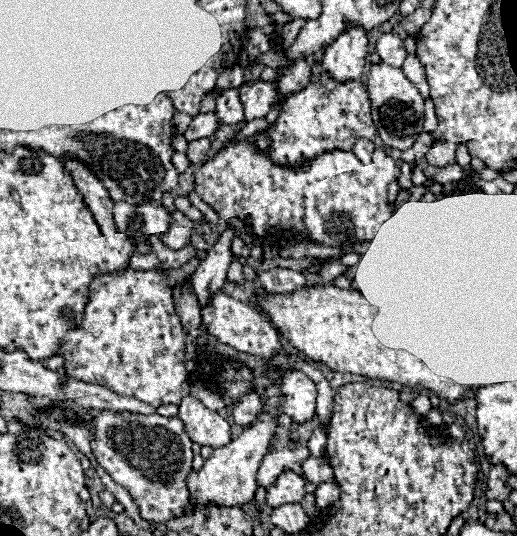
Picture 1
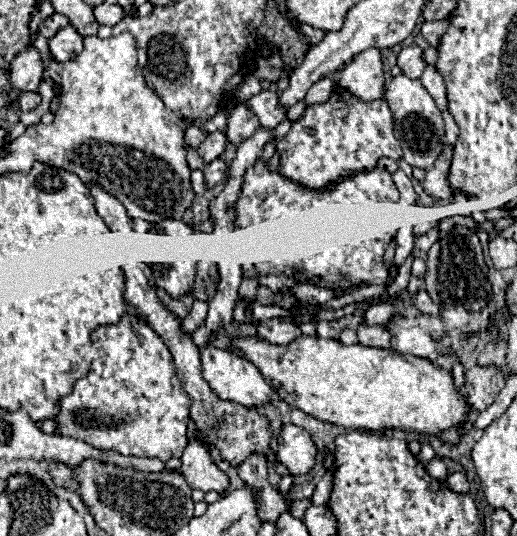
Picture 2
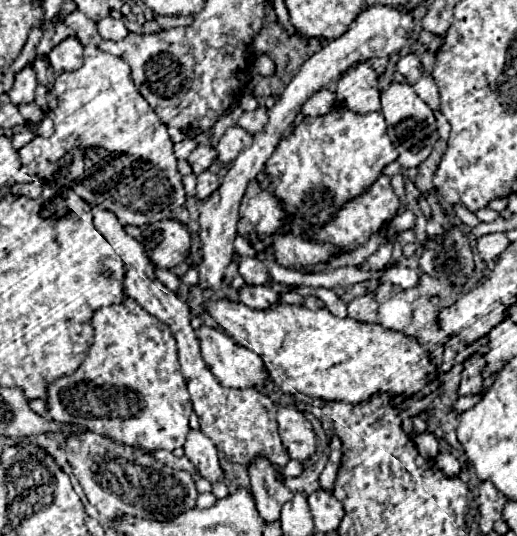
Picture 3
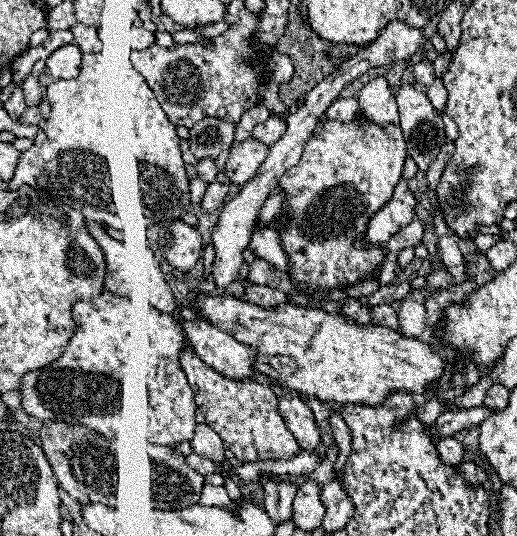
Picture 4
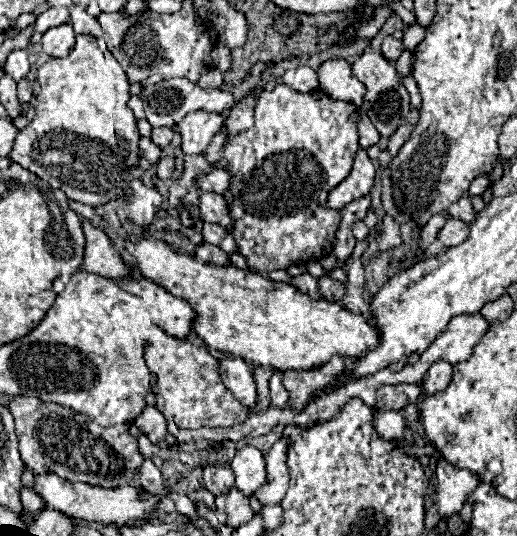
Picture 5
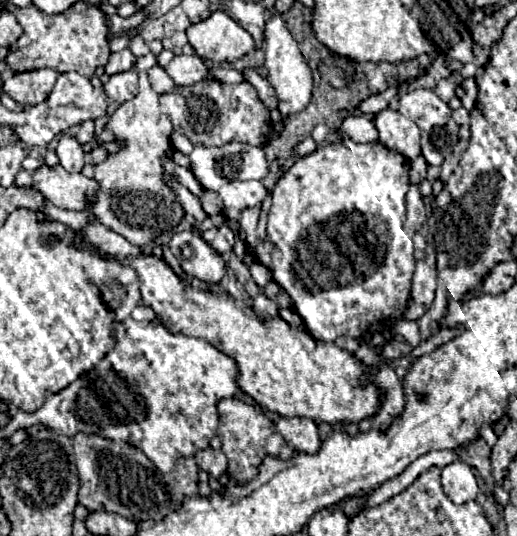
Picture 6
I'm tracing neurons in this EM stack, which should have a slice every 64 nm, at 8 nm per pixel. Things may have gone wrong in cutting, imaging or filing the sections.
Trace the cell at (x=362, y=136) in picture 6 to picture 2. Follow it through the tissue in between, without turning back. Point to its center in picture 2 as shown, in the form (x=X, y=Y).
(x=321, y=91)

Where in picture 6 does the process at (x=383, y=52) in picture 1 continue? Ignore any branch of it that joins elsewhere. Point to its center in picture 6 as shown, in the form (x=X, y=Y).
(x=445, y=90)

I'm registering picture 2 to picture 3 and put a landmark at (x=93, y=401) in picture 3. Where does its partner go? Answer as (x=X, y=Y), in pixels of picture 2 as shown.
(x=91, y=419)

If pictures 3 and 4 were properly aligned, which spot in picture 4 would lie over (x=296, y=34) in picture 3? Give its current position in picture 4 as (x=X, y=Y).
(x=320, y=40)

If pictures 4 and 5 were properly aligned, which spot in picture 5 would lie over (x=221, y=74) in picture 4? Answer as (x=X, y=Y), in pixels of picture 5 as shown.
(x=180, y=37)

